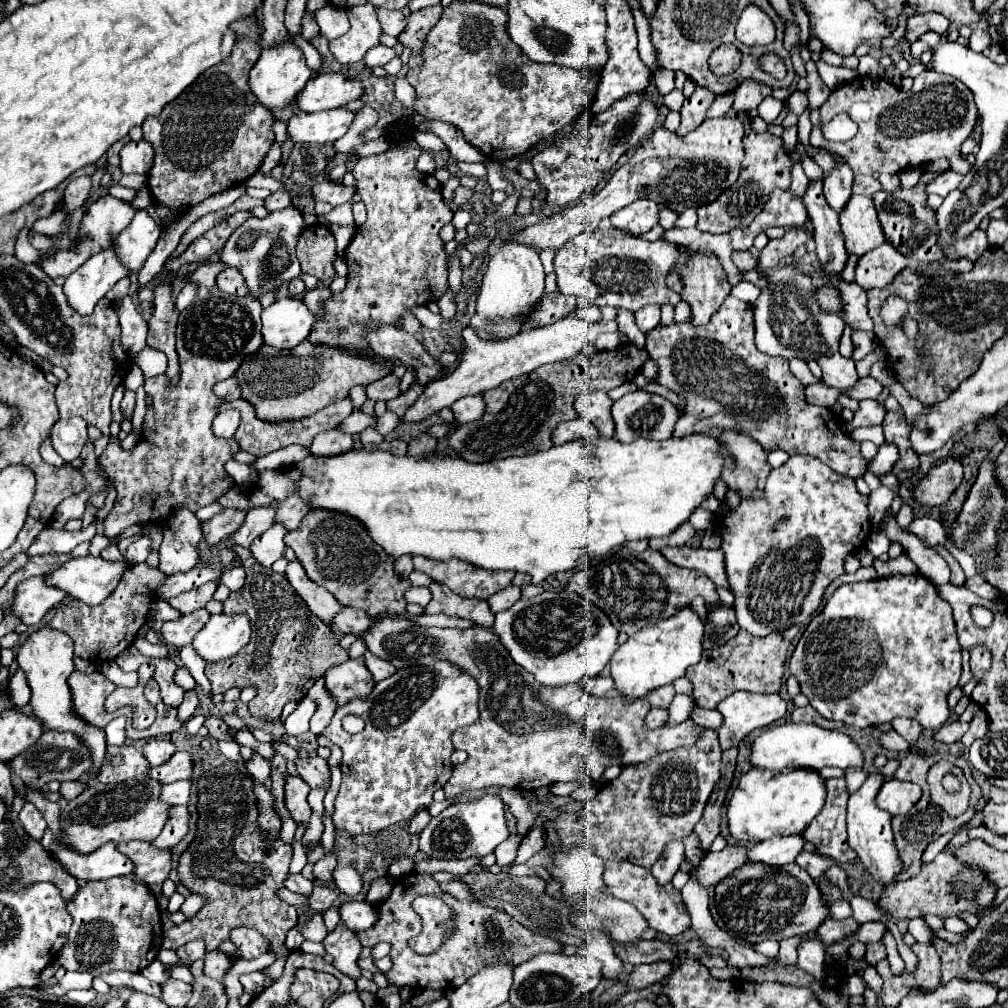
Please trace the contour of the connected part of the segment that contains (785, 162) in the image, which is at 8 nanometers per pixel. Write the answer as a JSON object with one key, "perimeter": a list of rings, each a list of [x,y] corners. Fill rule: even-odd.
{"perimeter":[[[751,131],[743,139],[745,159],[741,163],[739,179],[725,189],[713,203],[699,207],[699,223],[697,229],[725,229],[725,227],[749,227],[749,223],[757,217],[757,213],[769,201],[773,189],[789,189],[791,185],[791,167],[793,161],[789,153],[783,149],[783,139],[771,133],[755,133]]]}

